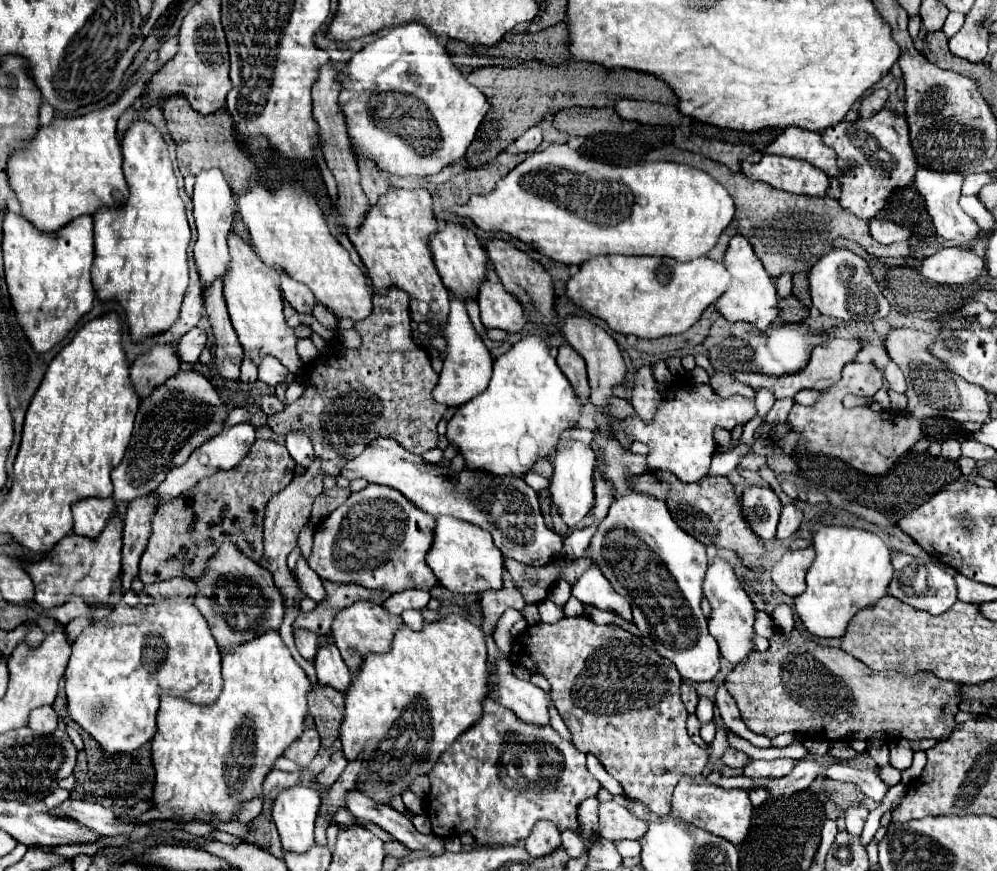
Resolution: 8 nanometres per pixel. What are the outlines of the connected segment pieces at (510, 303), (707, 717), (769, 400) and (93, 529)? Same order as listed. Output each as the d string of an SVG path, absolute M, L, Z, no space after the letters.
M484 281L478 293L480 317L486 329L502 329L506 333L518 333L526 325L522 305L506 293L502 283Z
M702 697L700 703L698 703L698 709L696 709L696 717L698 717L698 721L700 721L700 723L708 723L708 721L712 721L712 713L714 713L714 703L712 703L710 699Z
M766 389L764 391L758 391L756 393L756 415L758 417L766 417L766 413L772 409L772 405L774 405L774 395L772 393L768 393Z
M92 497L74 503L72 513L74 513L74 533L88 539L96 539L100 537L108 521L116 513L120 513L120 505L112 497L108 499Z

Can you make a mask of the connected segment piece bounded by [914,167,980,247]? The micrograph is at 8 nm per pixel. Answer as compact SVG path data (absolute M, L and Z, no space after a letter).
M926 167L918 169L916 181L914 181L914 187L922 195L926 207L928 207L928 213L934 219L936 233L942 239L946 239L952 247L972 247L972 241L980 237L980 227L978 227L976 219L972 219L968 213L964 213L958 205L962 183L964 183L964 175L960 175L960 173L940 173L940 171L932 171Z

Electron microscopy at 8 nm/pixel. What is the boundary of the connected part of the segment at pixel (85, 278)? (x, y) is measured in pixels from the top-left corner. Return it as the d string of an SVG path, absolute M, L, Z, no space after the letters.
M6 213L6 217L4 217L2 251L4 251L4 273L6 273L8 295L10 295L14 311L16 311L18 325L22 327L34 353L50 351L92 309L92 303L94 303L94 287L90 281L90 267L94 261L94 237L92 235L94 235L92 233L92 217L74 219L54 237L40 233L22 215Z

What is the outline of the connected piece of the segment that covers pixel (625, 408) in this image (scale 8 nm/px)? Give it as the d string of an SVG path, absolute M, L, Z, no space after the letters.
M616 396L610 399L610 405L608 405L610 414L615 418L625 418L635 413L633 406L625 399L618 398Z

